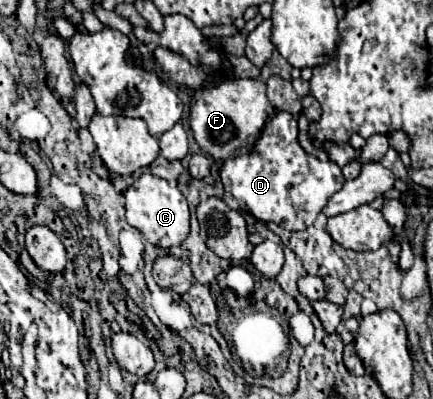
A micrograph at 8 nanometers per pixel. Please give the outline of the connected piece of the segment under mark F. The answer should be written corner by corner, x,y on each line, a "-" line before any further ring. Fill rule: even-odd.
223,76
221,84
215,88
203,88
195,92
195,104
191,104
191,128
197,144
211,154
219,164
241,152
247,152
267,118
275,114
263,80
231,80

